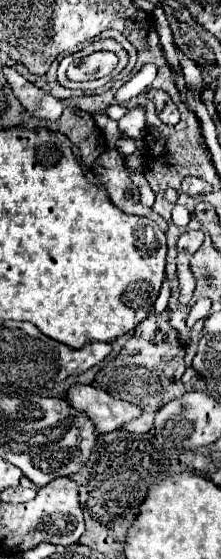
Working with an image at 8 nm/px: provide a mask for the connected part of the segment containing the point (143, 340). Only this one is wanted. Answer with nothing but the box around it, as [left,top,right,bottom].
[95,313,185,435]

